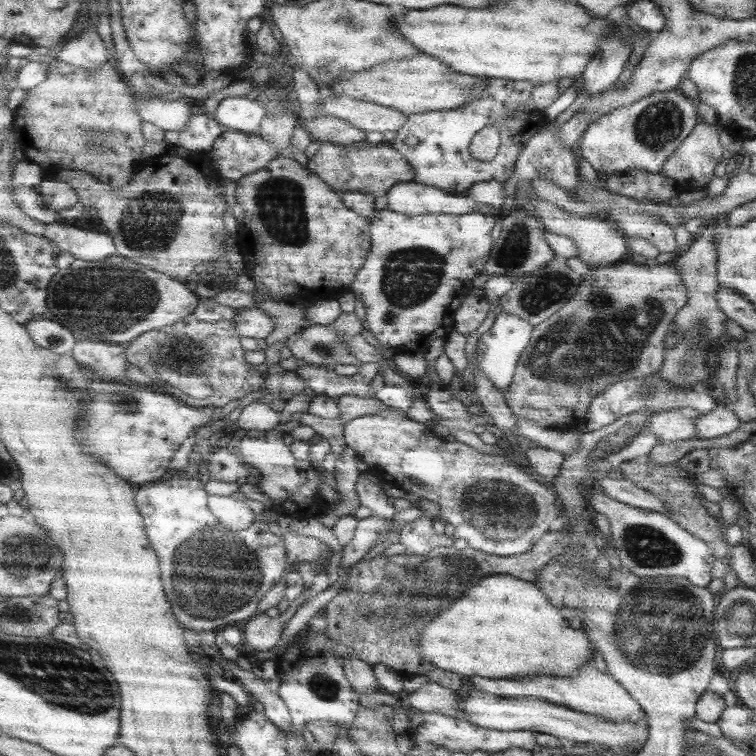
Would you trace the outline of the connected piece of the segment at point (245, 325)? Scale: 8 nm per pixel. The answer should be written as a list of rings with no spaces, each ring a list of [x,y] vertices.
[[[259,306],[242,309],[232,320],[243,336],[248,338],[264,338],[265,340],[275,331],[276,319]]]

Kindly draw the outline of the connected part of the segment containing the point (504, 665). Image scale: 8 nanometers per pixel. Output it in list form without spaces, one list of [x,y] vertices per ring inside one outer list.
[[[504,574],[484,576],[483,578],[484,580],[480,580],[475,587],[472,587],[472,590],[468,590],[464,594],[464,598],[460,598],[462,602],[456,602],[454,608],[446,608],[436,620],[432,620],[424,628],[421,649],[424,656],[435,668],[455,672],[460,676],[481,676],[498,680],[498,678],[520,678],[520,676],[574,676],[582,667],[593,665],[594,654],[592,654],[591,640],[587,633],[582,629],[570,628],[568,620],[561,615],[561,609],[558,610],[556,606],[552,606],[548,602],[548,598],[542,594],[542,590],[535,582],[520,580]]]

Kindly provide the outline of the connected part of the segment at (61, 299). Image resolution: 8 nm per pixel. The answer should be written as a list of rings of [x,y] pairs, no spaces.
[[[118,255],[103,261],[76,259],[68,270],[59,270],[48,294],[48,312],[44,312],[41,319],[72,329],[80,341],[90,339],[120,345],[130,344],[145,332],[171,327],[194,315],[203,301],[193,282],[176,280]]]

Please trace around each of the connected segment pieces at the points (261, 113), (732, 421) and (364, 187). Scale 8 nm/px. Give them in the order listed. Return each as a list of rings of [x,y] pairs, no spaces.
[[[226,97],[216,109],[214,118],[224,130],[258,134],[268,108],[256,97]]]
[[[726,408],[713,409],[694,421],[696,439],[714,439],[726,436],[730,432],[738,430],[740,426],[740,420],[734,416],[734,412],[730,412]]]
[[[323,143],[319,153],[308,162],[308,167],[339,193],[361,192],[378,198],[388,195],[399,183],[410,183],[416,178],[414,165],[391,143],[351,150],[344,149],[344,145]]]

